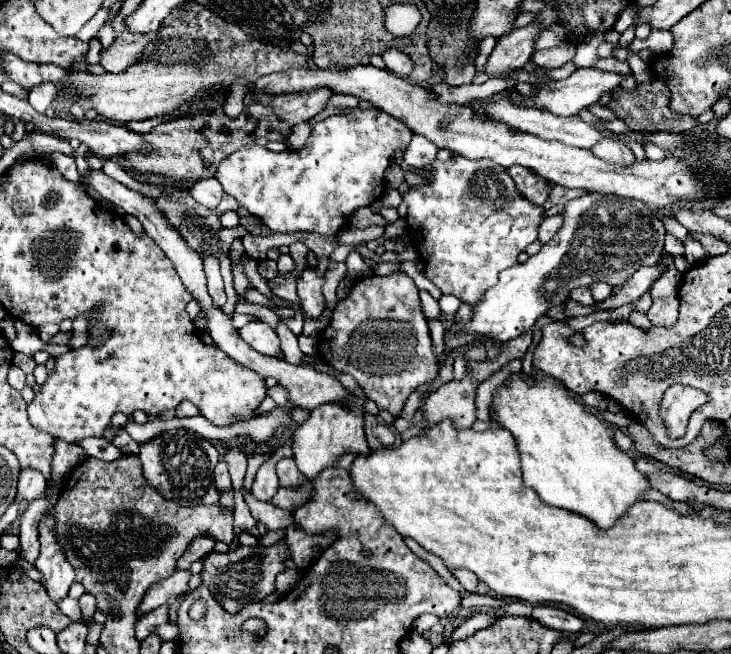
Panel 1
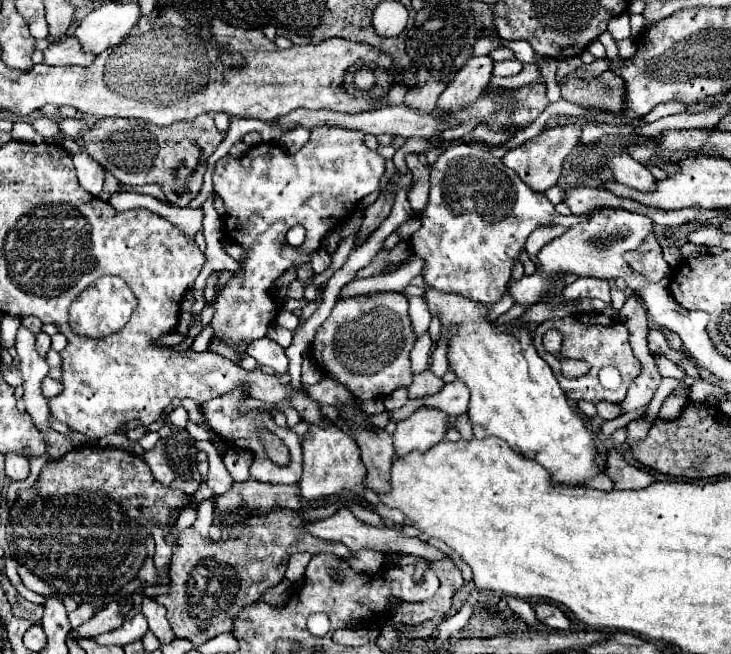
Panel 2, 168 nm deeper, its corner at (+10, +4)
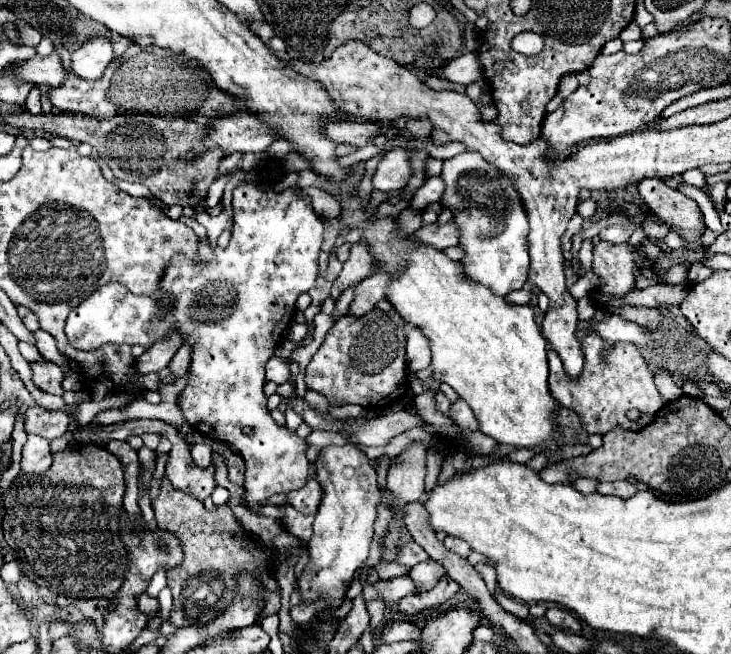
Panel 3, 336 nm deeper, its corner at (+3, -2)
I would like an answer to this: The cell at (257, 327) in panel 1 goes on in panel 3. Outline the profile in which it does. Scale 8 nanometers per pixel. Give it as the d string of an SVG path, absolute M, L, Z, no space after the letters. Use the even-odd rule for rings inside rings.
M273 355L271 361L267 363L267 381L273 381L273 383L281 385L287 379L289 379L289 363Z

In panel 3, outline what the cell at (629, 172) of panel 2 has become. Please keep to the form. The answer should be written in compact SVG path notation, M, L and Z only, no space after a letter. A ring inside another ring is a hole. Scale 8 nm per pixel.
M661 179L639 181L637 193L653 213L673 225L673 229L689 243L689 249L701 249L699 239L705 223L693 199L685 197L677 189L671 189Z

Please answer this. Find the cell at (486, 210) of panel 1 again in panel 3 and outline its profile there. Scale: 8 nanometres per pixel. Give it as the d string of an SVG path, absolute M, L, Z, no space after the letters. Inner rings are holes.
M473 151L447 159L443 163L441 179L445 181L441 205L451 209L453 223L461 233L459 247L465 253L461 259L465 279L475 285L485 285L499 297L521 289L529 277L531 263L527 253L529 219L513 179L505 177L497 167L489 165L479 153Z

